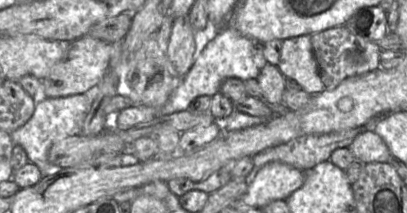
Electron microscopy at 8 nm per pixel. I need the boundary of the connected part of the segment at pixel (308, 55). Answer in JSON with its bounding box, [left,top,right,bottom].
[277,35,325,96]

